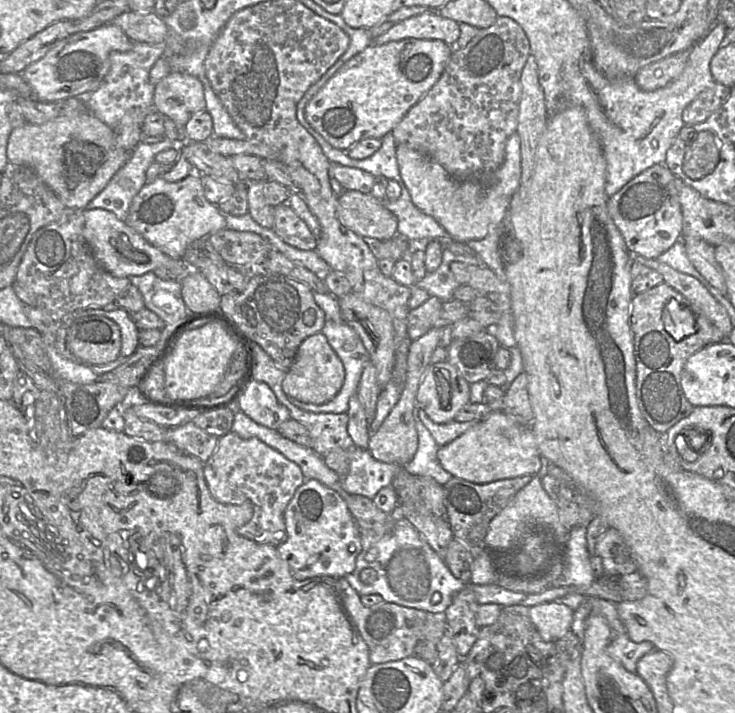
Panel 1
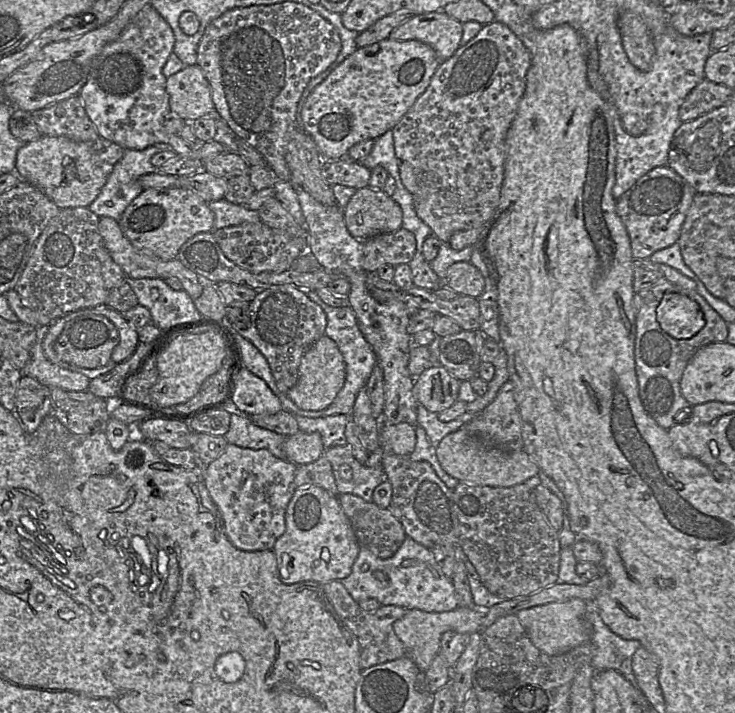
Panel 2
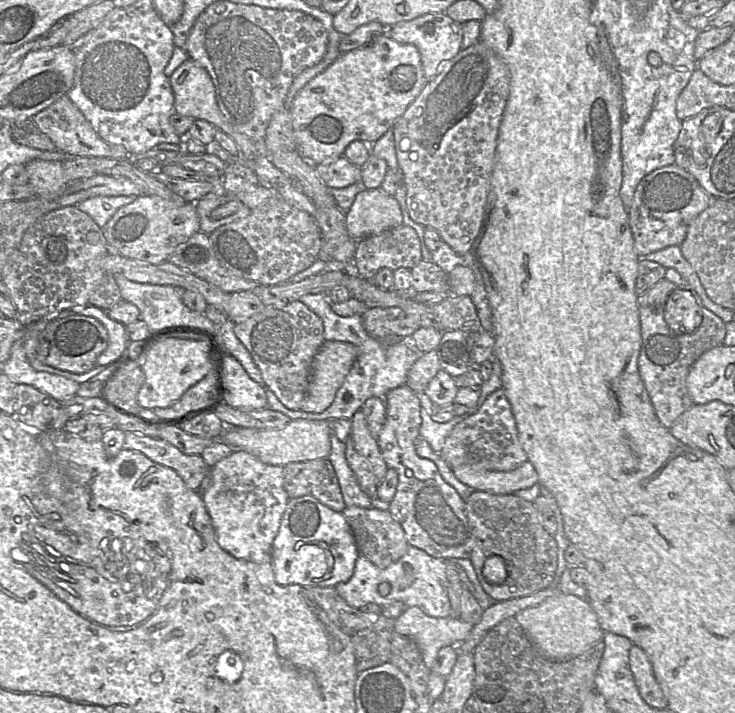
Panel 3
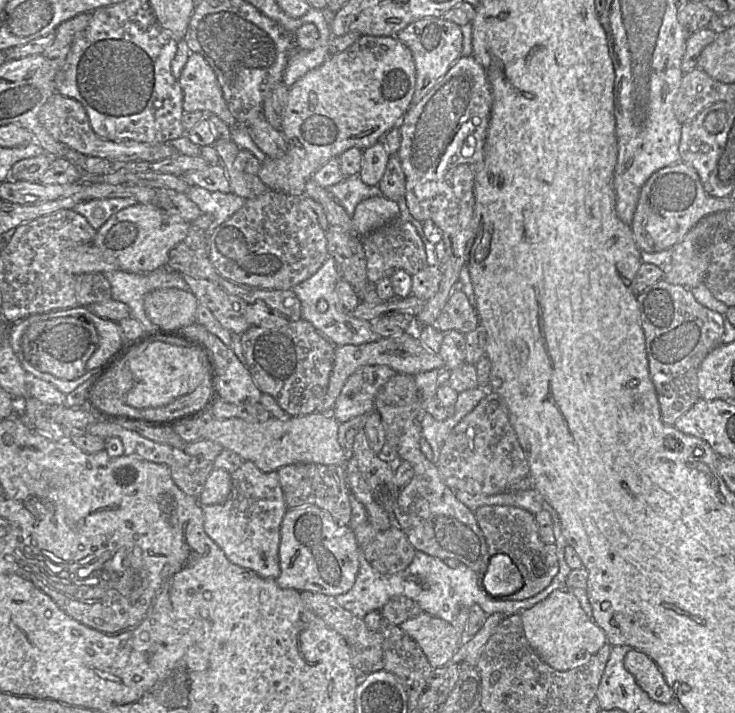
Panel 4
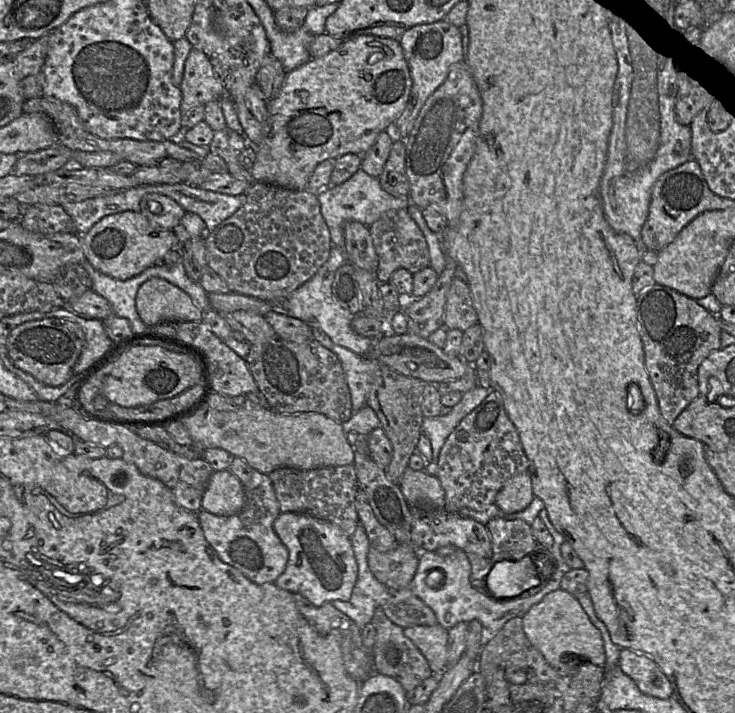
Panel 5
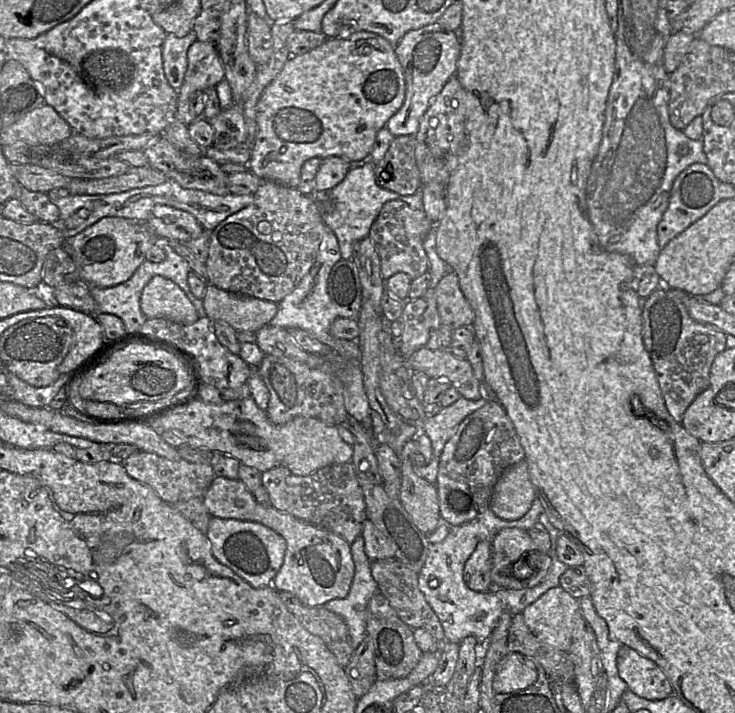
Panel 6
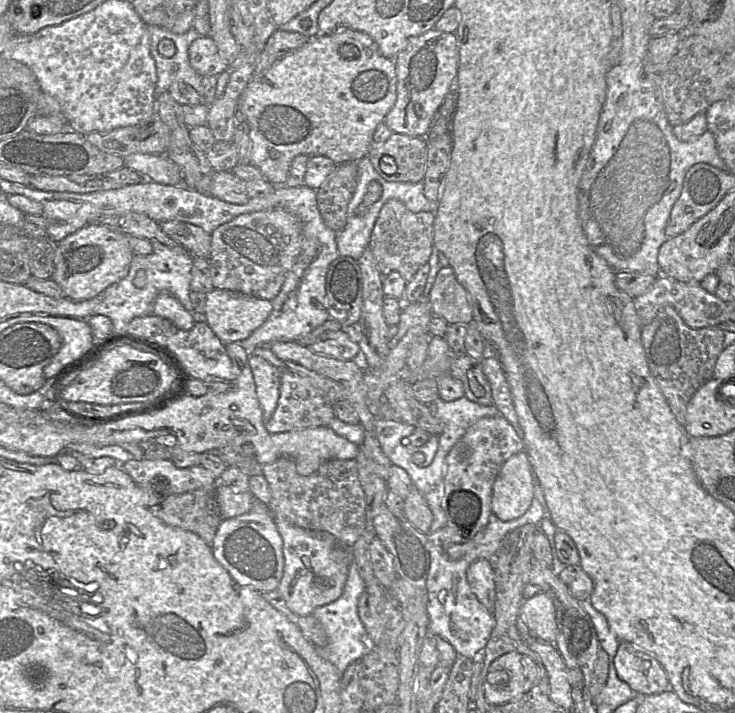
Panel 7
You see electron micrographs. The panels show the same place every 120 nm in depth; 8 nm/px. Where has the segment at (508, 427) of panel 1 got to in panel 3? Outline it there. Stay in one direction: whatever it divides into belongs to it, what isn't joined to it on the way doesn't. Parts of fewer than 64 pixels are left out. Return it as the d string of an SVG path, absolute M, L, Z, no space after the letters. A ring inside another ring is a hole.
M528 460L507 472L474 470L468 465L455 467L452 472L459 481L474 491L485 491L496 495L514 494L538 482L538 474Z

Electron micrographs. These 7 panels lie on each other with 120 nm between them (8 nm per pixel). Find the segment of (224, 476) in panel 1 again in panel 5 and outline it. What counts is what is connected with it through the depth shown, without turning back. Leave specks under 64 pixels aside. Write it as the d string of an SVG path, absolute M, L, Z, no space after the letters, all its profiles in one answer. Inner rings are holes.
M253 470L244 490L245 505L237 514L218 516L201 509L197 517L204 537L223 562L239 570L253 583L274 583L288 559L287 548L273 530L273 523L281 513L279 503L270 478L257 470Z

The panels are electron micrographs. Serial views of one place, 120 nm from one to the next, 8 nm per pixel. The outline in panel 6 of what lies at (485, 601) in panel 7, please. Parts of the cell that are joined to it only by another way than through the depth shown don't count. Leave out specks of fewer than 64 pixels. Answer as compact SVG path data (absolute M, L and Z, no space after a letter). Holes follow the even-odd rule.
M480 541L464 567L463 577L466 585L477 592L491 591L491 565L492 543Z

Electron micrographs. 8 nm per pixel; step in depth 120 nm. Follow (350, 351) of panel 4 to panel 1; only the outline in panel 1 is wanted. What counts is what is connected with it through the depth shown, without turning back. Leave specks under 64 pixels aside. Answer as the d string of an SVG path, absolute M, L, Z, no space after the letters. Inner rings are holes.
M319 332L307 337L299 346L283 380L282 389L287 396L301 402L321 405L338 394L344 380L345 370L342 361L328 343L326 336Z

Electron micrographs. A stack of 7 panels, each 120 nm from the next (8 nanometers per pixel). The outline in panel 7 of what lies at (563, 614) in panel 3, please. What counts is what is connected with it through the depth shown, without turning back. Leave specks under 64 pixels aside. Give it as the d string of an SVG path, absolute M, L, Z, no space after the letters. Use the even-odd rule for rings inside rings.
M540 592L522 602L520 616L537 639L555 644L557 637L556 612L552 597Z

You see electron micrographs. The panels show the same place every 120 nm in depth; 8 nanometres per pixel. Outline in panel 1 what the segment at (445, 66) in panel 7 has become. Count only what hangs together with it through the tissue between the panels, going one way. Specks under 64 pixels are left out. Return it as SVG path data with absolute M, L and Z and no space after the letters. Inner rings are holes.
M425 12L403 20L373 39L373 44L383 45L402 39L441 40L454 47L460 35L459 24L435 12Z

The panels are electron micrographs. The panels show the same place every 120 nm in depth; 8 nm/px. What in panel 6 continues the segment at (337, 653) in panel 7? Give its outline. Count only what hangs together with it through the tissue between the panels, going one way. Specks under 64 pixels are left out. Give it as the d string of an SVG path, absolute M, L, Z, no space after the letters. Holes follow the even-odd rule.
M361 535L350 544L350 551L355 570L349 592L345 598L331 600L323 607L343 619L351 646L355 650L366 637L367 604L379 590L371 576L371 561L364 552L364 540Z

